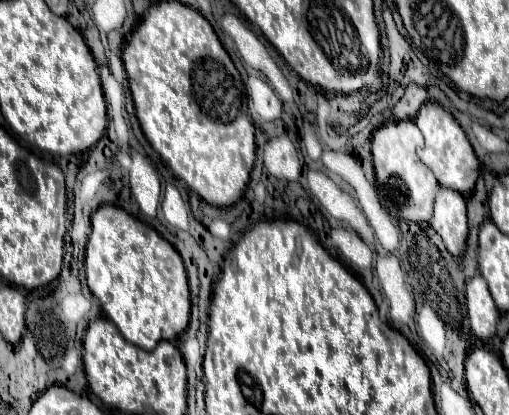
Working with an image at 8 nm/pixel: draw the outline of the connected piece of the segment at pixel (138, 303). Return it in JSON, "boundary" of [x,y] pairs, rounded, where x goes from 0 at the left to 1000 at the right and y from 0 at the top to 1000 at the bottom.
{"boundary":[[[200,494],[181,518],[181,561],[169,590],[169,672],[181,711],[196,720],[208,764],[224,773],[251,827],[275,841],[295,846],[318,817],[338,822],[369,788],[373,701],[358,619],[314,561],[228,494]]]}

